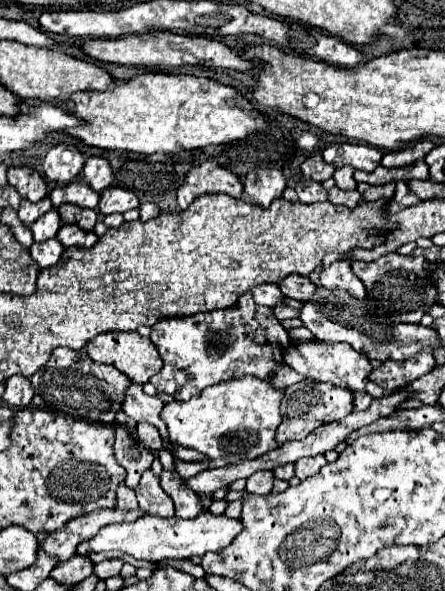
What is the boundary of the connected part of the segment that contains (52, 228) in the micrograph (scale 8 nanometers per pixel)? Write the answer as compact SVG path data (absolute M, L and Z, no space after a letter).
M52 209L52 211L48 211L46 215L38 217L38 219L30 225L32 235L34 235L34 241L42 243L42 241L46 241L46 239L50 239L50 237L56 237L60 225L62 225L62 221L60 221L60 215L58 215L56 209Z

